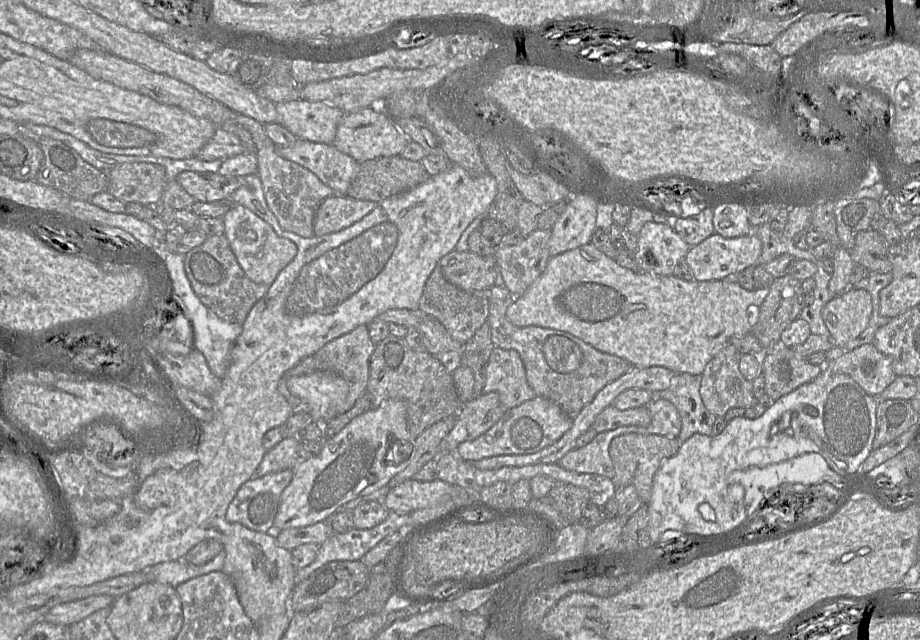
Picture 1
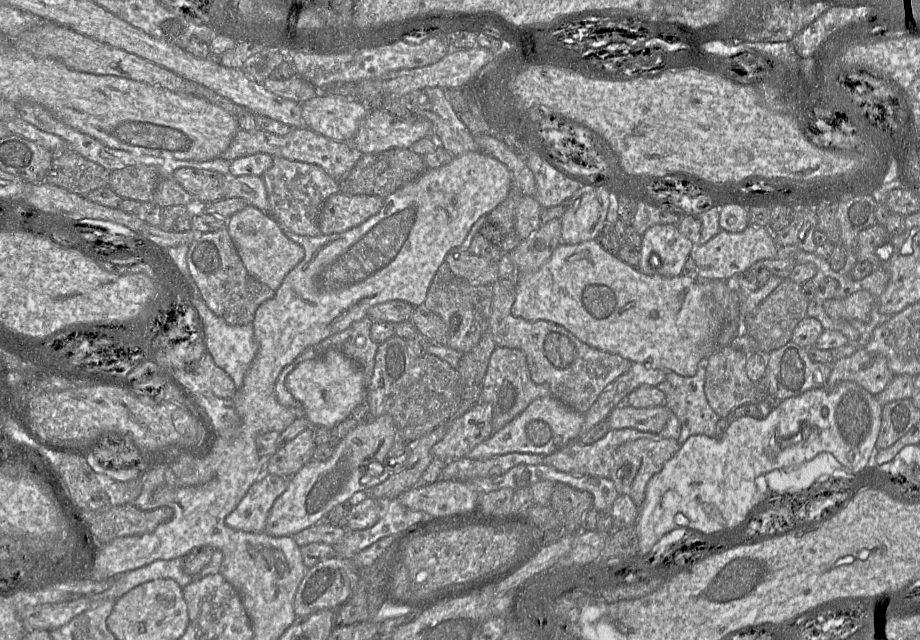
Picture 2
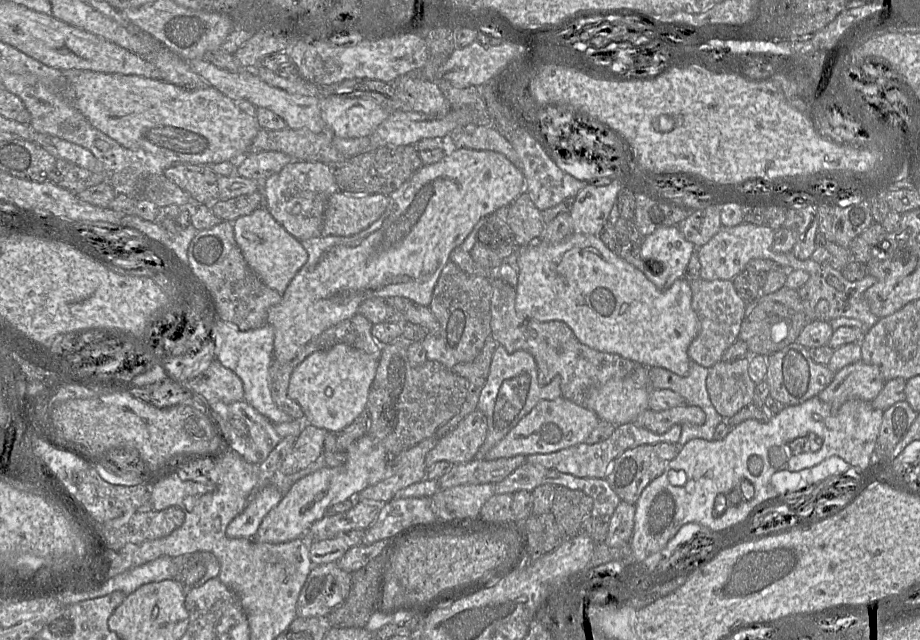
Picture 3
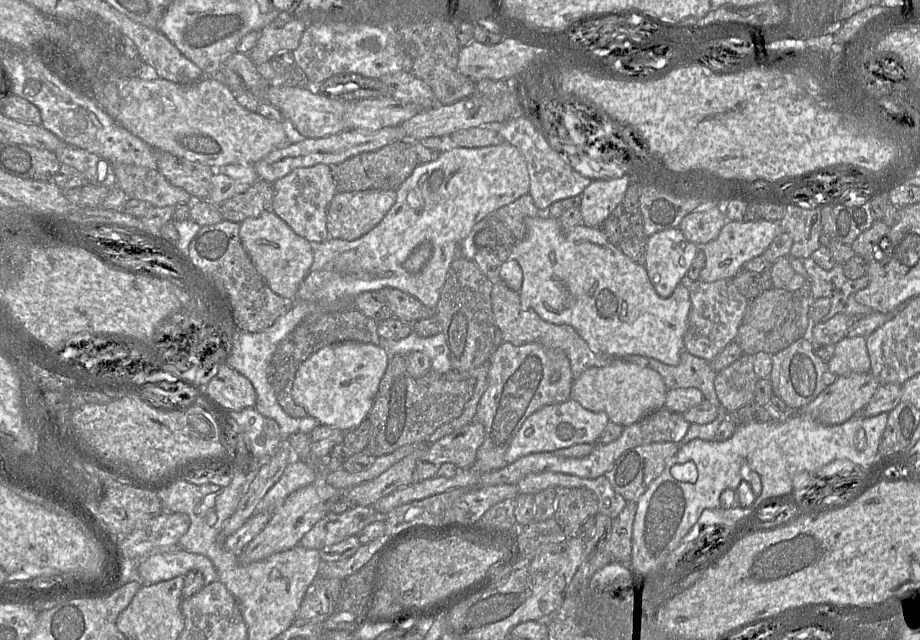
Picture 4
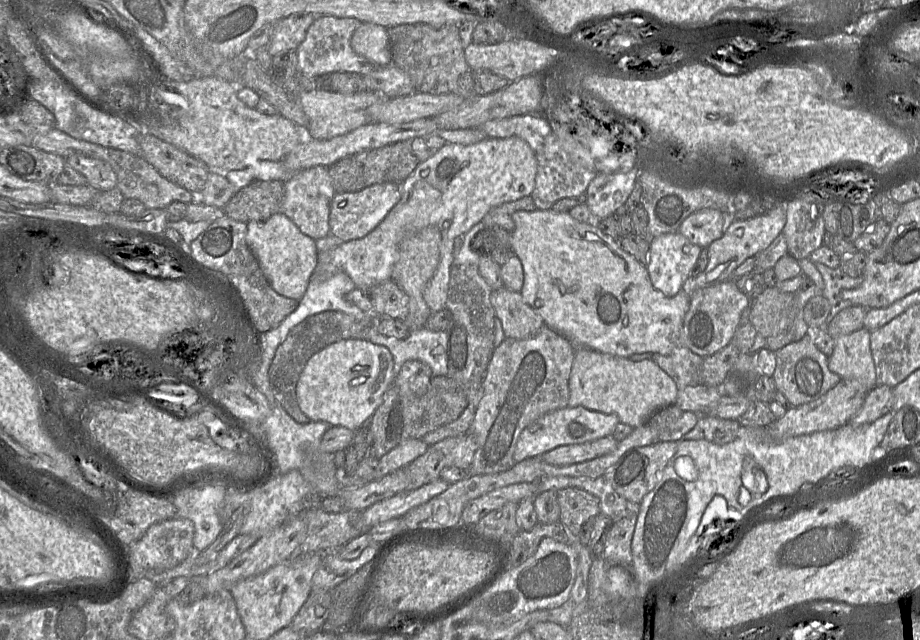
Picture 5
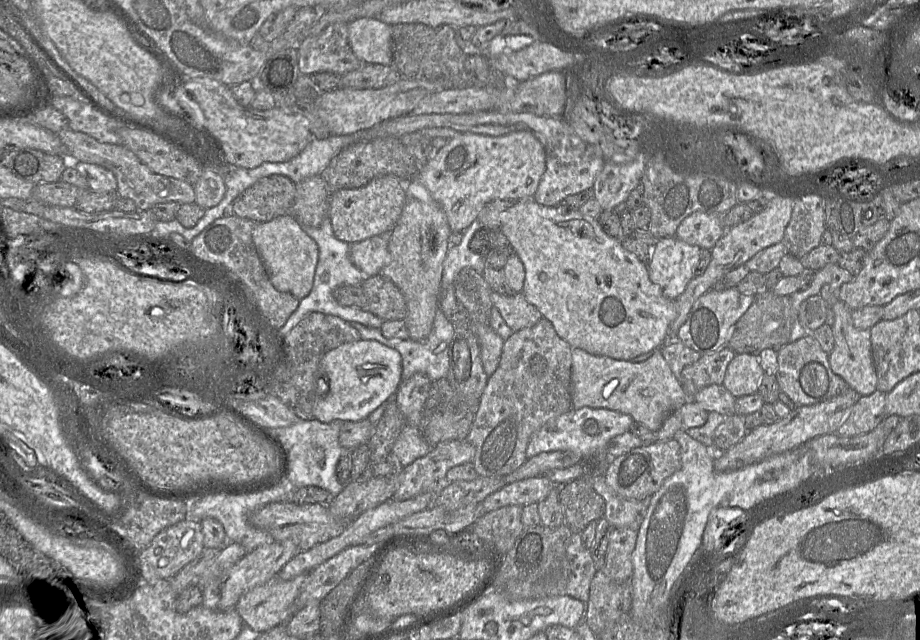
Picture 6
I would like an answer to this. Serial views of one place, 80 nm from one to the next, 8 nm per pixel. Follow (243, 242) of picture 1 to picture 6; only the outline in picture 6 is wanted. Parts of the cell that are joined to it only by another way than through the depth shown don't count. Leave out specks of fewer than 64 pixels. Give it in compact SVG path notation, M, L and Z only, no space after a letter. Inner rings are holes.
M292 214L256 223L252 230L252 240L275 289L289 293L298 300L310 293L319 250L316 242L302 229L302 225Z

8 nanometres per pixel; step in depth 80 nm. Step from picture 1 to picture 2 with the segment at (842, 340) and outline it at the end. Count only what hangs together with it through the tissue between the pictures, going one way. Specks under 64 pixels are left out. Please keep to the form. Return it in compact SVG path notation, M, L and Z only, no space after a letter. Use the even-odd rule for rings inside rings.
M867 290L857 291L842 300L826 300L824 310L833 319L868 322L875 297Z

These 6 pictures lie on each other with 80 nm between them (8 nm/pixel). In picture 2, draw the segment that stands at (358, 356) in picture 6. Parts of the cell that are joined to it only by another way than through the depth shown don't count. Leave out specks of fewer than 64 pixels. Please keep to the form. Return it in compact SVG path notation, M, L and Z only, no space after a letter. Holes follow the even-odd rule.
M329 350L319 358L303 361L287 377L286 388L300 401L305 409L305 418L311 427L325 427L329 430L346 419L366 399L367 383L363 371L350 358L338 350Z

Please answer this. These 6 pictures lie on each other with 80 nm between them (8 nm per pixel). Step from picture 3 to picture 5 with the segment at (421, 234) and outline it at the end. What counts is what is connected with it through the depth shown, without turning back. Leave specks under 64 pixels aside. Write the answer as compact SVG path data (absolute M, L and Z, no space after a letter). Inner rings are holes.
M517 136L488 137L472 145L446 143L432 157L419 162L416 169L401 183L400 201L374 230L363 238L343 242L333 250L318 255L316 273L332 276L337 271L343 271L349 275L356 287L370 289L391 279L393 267L399 259L399 245L406 236L417 233L427 226L436 226L441 232L440 259L435 274L424 290L423 297L432 312L441 311L446 308L448 297L450 271L454 260L454 239L465 235L493 208L531 195L537 169L537 159L533 150L526 141Z

